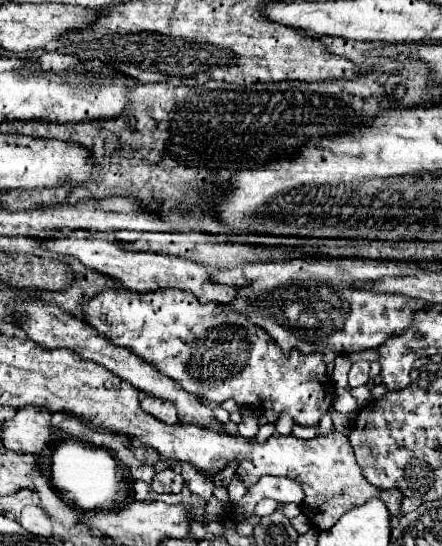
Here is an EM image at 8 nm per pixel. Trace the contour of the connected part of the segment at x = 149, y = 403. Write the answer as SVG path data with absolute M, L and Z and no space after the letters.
M145 398L145 400L141 400L141 408L147 412L147 414L151 414L151 416L155 416L157 420L161 420L161 422L165 422L165 424L177 424L177 412L175 412L175 406L171 404L171 402L167 402L167 400L159 400L159 398Z

